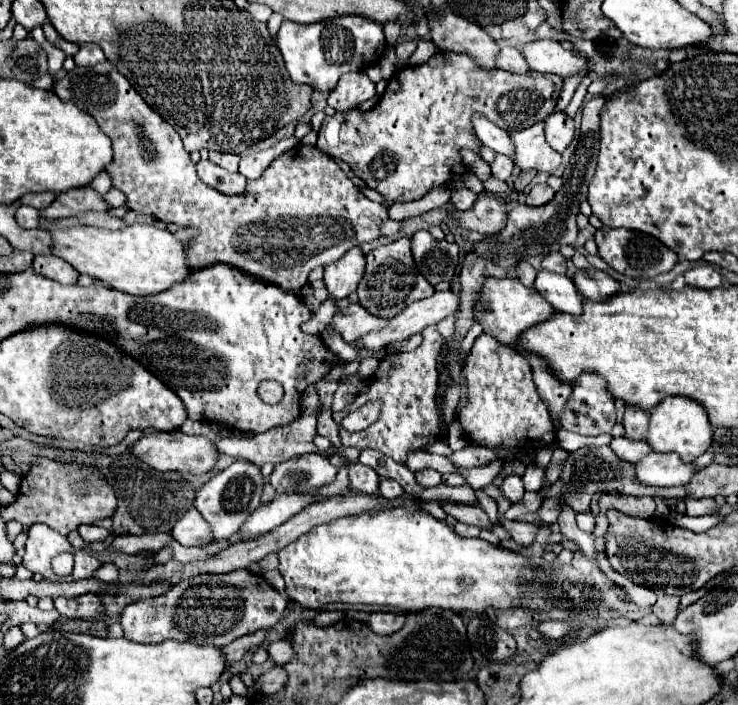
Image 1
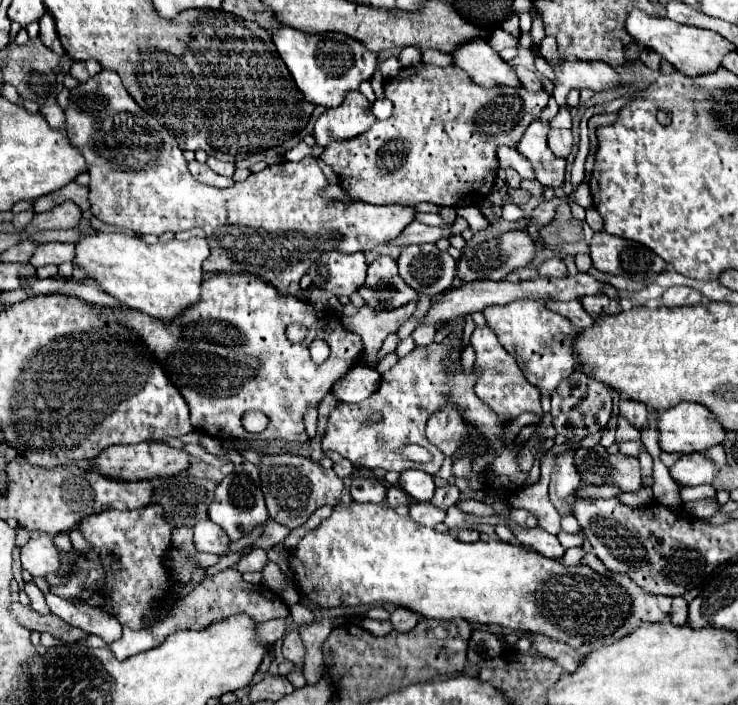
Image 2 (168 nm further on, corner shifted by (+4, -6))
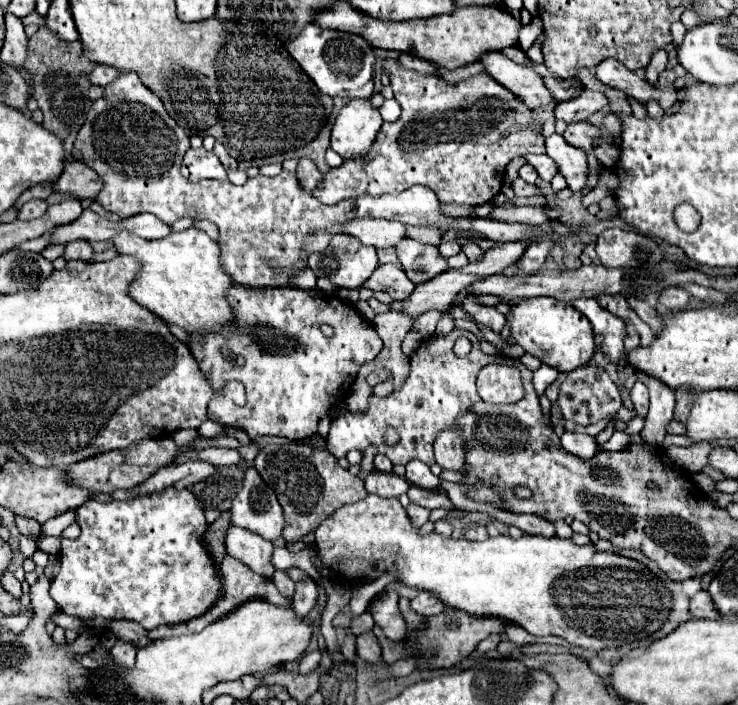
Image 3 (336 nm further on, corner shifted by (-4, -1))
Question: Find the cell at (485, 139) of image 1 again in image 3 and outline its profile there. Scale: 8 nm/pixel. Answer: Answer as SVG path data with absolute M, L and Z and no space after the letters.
M532 154L532 156L526 156L526 160L528 160L528 164L532 164L536 168L540 178L546 180L546 182L550 182L558 174L558 166L556 166L556 162L548 154L542 154L542 156Z

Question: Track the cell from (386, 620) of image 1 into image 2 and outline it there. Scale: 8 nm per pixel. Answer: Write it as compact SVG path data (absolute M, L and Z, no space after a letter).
M396 609L392 615L390 615L390 623L392 623L392 629L398 631L398 633L408 633L416 623L418 623L420 617L416 617L416 613L408 611L408 609Z

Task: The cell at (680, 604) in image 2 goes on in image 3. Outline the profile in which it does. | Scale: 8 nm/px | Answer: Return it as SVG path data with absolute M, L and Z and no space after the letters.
M698 592L690 600L690 612L694 618L718 618L720 612L714 608L714 602L708 592Z

